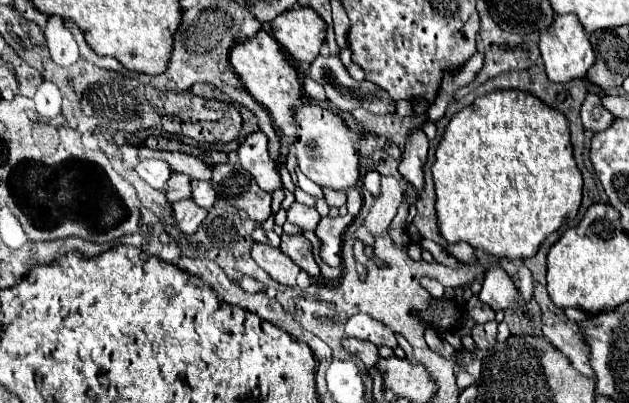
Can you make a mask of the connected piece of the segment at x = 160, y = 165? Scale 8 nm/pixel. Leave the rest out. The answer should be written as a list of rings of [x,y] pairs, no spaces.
[[[144,159],[138,163],[136,171],[154,189],[164,189],[166,181],[172,175],[170,165],[166,161],[160,161],[160,159]]]

